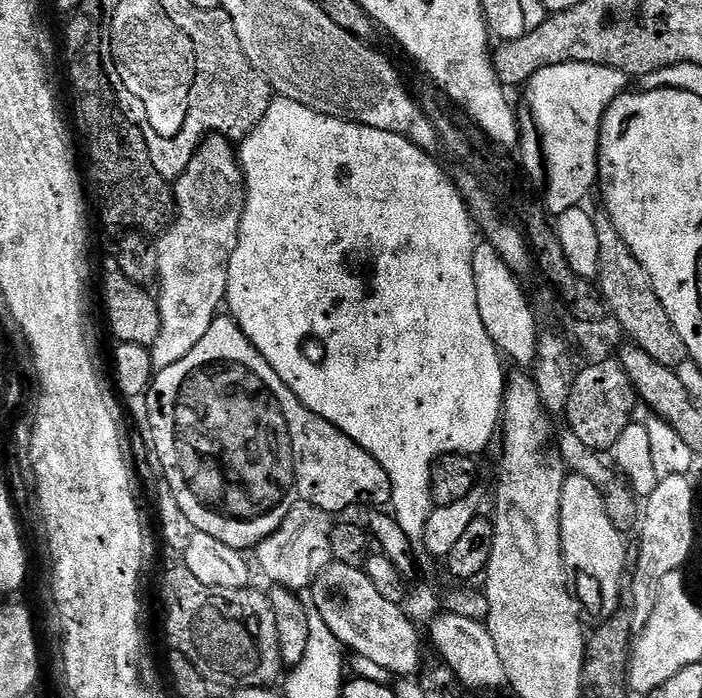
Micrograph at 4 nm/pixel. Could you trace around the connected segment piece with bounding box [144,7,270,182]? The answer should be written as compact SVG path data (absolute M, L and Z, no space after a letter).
M218 7L212 11L189 10L184 12L178 19L179 27L188 35L187 43L192 49L192 58L196 62L196 77L190 90L190 98L187 104L186 121L182 124L179 131L172 140L161 140L155 132L148 130L144 132L145 145L148 150L149 165L153 173L163 181L174 182L186 170L191 158L196 153L198 146L207 136L220 135L232 140L243 138L248 135L256 121L264 114L266 101L270 96L268 83L262 78L258 78L258 73L252 68L252 64L242 58L235 58L228 54L228 48L223 43L224 38L231 39L232 19L224 12L223 8Z

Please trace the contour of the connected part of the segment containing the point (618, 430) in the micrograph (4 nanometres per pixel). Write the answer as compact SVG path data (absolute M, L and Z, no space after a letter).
M604 360L601 364L592 364L573 375L566 404L562 409L563 423L586 447L608 450L633 419L632 400L634 389L618 367L617 361Z

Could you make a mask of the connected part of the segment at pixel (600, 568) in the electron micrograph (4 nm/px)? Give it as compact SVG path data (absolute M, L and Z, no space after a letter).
M572 474L569 480L565 479L563 481L561 490L560 490L560 550L564 558L565 563L565 569L567 571L576 572L577 580L576 580L576 586L579 590L577 590L576 594L577 597L580 599L580 597L590 601L590 602L596 602L600 598L600 594L602 592L602 583L608 584L611 582L611 580L616 580L619 578L620 575L625 575L626 572L626 566L624 570L624 540L622 539L622 535L618 530L614 528L614 526L608 521L607 515L604 513L603 508L603 502L601 500L601 489L599 487L596 487L592 484L592 482L588 481L586 478L584 478L582 475Z

